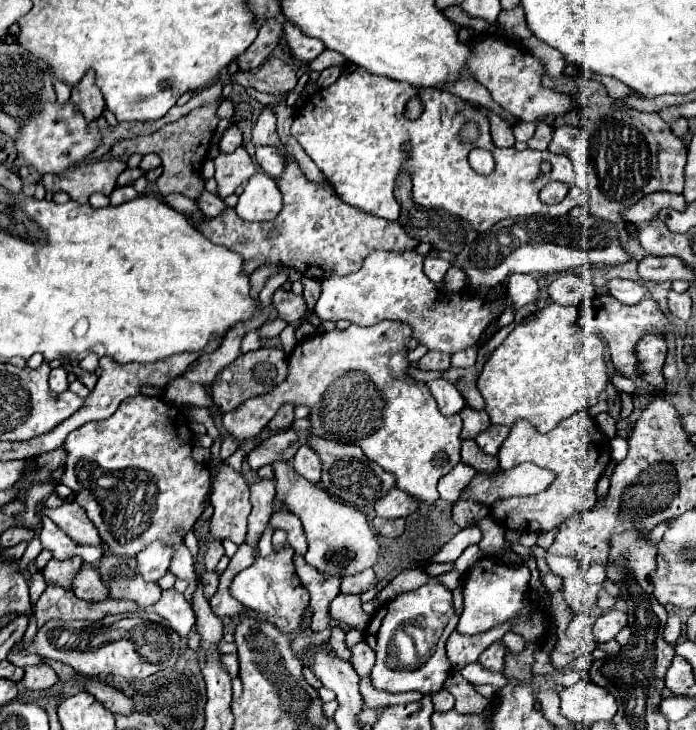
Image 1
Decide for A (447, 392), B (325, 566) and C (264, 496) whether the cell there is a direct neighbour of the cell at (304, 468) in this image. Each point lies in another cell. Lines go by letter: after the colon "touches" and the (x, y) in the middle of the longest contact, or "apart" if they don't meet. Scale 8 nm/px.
A: apart
B: touches (302, 476)
C: apart

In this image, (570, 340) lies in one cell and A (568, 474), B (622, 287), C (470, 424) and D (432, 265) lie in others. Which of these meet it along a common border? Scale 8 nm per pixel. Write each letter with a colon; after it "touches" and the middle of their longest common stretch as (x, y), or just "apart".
A: touches (550, 429)
B: apart
C: touches (489, 415)
D: apart

